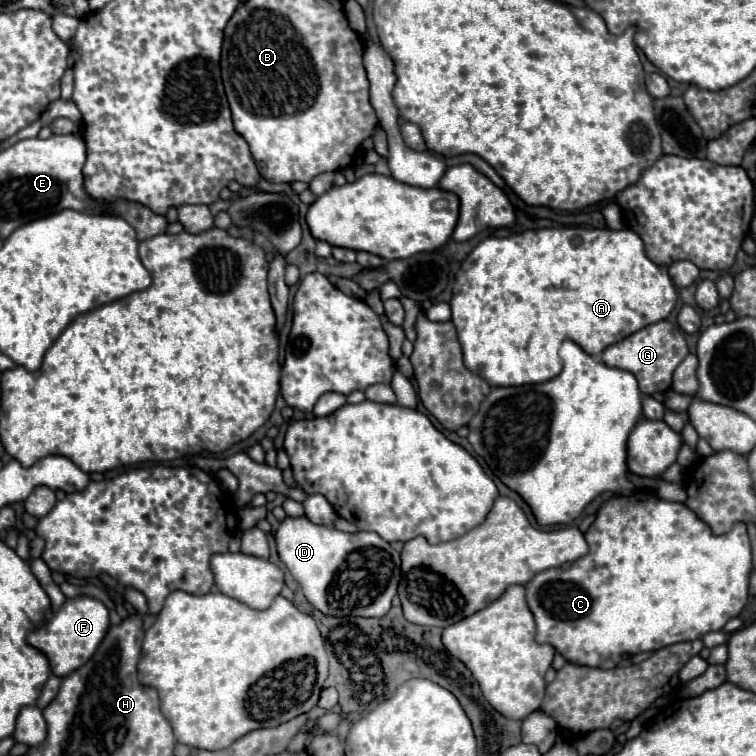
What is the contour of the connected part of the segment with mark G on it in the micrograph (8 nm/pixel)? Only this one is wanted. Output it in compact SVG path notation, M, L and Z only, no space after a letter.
M662 320L662 322L650 324L642 330L638 330L636 334L630 334L628 338L608 346L600 358L608 366L632 372L640 384L642 394L658 394L658 392L670 390L672 374L686 356L688 356L688 344L682 336L682 330L674 324L670 324L668 320Z

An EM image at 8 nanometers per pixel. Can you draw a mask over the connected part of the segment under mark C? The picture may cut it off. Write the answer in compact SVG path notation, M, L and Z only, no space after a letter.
M638 492L638 494L632 494L632 496L614 496L614 498L606 500L602 504L602 508L598 510L598 516L596 516L594 524L588 528L586 540L588 540L588 546L590 546L588 554L578 558L576 562L572 562L570 568L566 568L566 570L564 568L544 570L544 572L536 574L526 584L526 600L528 600L528 606L530 606L532 614L534 614L536 628L538 628L536 630L536 640L552 644L568 662L594 666L594 668L614 668L624 654L654 652L654 650L660 650L660 648L670 646L670 644L698 640L708 632L722 630L724 624L730 618L736 618L742 612L742 608L746 606L746 602L748 602L752 552L750 552L750 538L748 538L744 522L736 522L730 532L716 536L716 534L712 534L710 526L704 520L700 520L686 504L662 500L654 492Z

